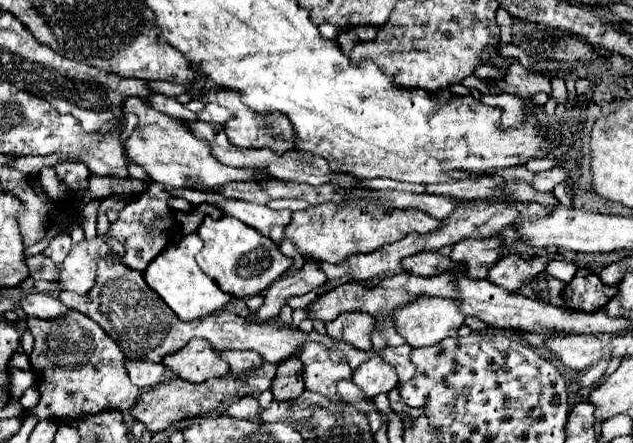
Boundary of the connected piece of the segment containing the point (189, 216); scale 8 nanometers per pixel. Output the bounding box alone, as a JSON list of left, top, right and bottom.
[177,205,221,235]

